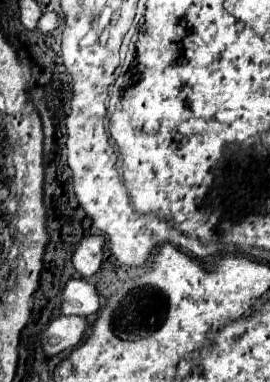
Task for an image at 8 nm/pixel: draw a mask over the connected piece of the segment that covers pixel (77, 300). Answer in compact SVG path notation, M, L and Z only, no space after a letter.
M70 279L64 285L60 315L88 317L98 313L98 309L100 309L100 297L92 283L84 279Z

